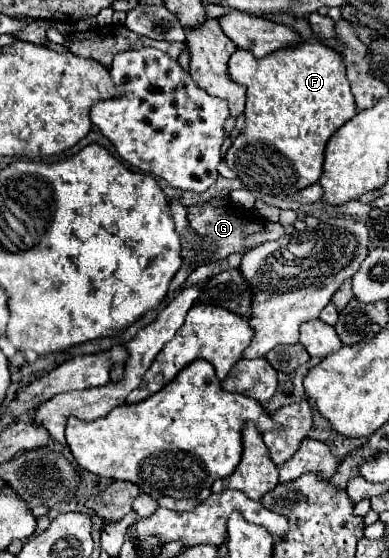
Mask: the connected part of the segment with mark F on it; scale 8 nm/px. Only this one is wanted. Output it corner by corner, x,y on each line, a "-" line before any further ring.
301,41
261,59
237,49
229,59
229,77
247,87
245,129
225,155
243,185
257,195
289,197
317,183
325,143
357,113
341,53
321,41

